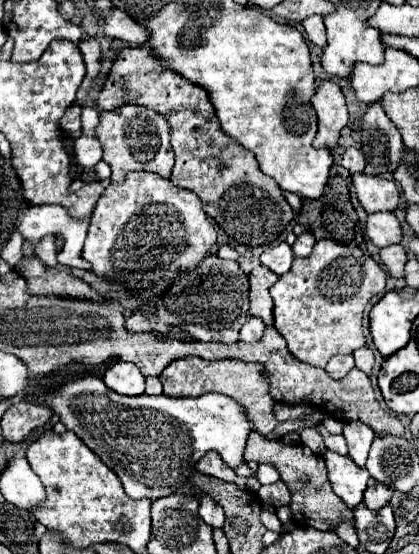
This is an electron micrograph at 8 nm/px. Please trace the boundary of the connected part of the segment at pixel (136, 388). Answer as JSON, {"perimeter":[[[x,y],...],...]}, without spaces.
{"perimeter":[[[115,362],[103,376],[107,388],[123,396],[141,396],[145,394],[145,378],[143,374],[127,362]]]}

